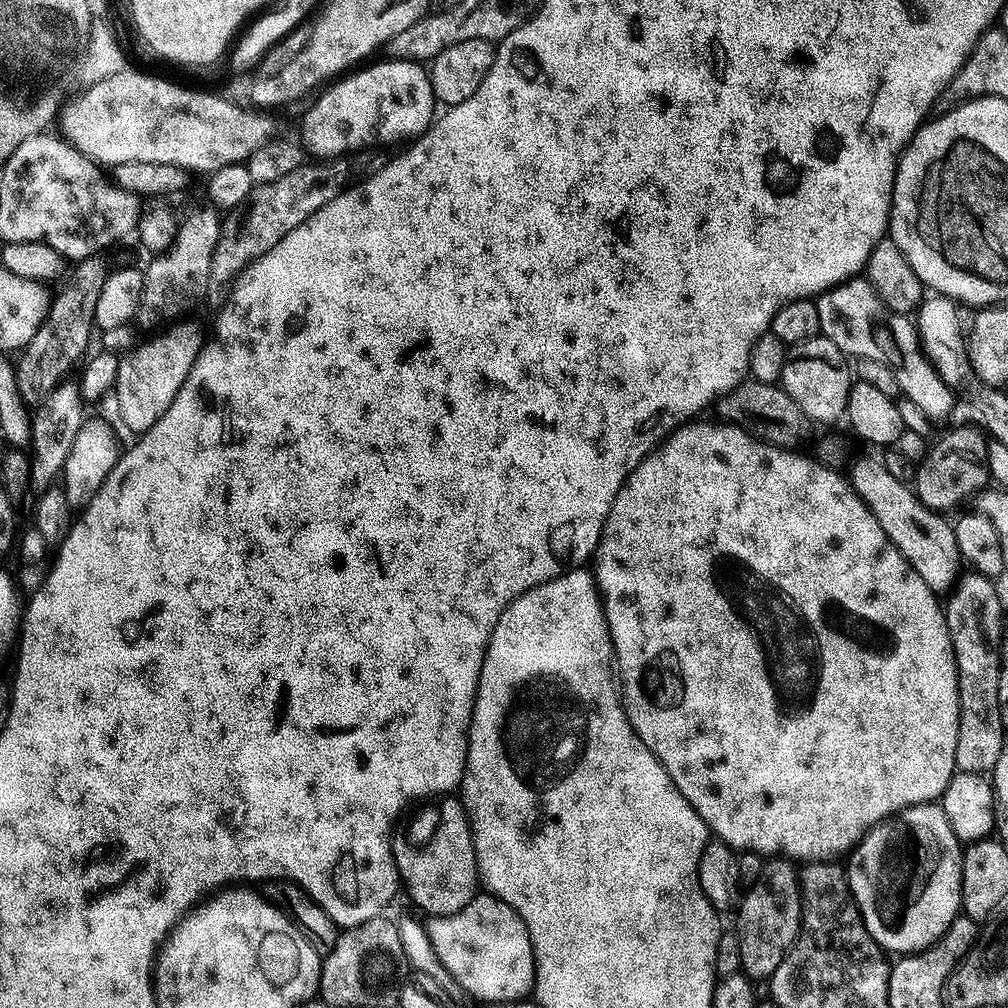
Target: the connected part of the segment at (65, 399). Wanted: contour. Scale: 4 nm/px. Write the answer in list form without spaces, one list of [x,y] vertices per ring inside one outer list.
[[[64,380],[56,385],[55,390],[37,407],[33,413],[31,449],[34,454],[31,457],[32,488],[41,492],[51,487],[64,469],[66,458],[69,456],[70,447],[77,438],[78,430],[84,425],[86,402],[82,399],[79,383],[72,380]]]

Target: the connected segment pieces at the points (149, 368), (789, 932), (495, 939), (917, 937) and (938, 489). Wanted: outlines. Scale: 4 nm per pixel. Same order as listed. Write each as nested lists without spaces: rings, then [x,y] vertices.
[[[188,318],[173,321],[164,332],[139,343],[120,359],[114,387],[116,408],[121,422],[135,434],[148,432],[169,409],[206,343],[206,328],[204,332],[198,321],[184,319]]]
[[[787,858],[769,859],[761,876],[744,893],[744,901],[740,904],[740,928],[738,927],[742,950],[740,967],[749,980],[767,981],[793,951],[796,937],[800,935],[802,901],[798,872],[793,861]]]
[[[477,894],[462,910],[449,916],[434,916],[427,921],[428,938],[434,954],[454,974],[458,986],[469,997],[476,1000],[489,1000],[492,1004],[504,1004],[507,1000],[520,1000],[531,993],[536,986],[536,959],[532,953],[530,934],[522,918],[506,902],[491,894]]]
[[[939,803],[915,804],[913,808],[906,808],[880,821],[860,839],[847,860],[848,890],[864,928],[889,953],[911,954],[931,948],[951,926],[954,918],[961,915],[962,844],[956,839]]]
[[[979,427],[976,428],[956,428],[953,432],[946,433],[944,440],[938,441],[937,444],[935,441],[929,447],[928,455],[919,461],[914,491],[926,507],[945,510],[944,508],[952,507],[970,492],[977,493],[989,483],[989,437]]]

